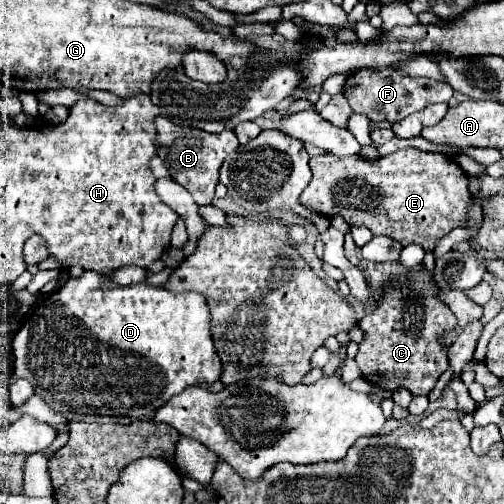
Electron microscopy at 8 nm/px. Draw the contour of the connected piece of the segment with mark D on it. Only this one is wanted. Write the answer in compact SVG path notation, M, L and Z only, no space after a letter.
M85 271L81 277L71 277L59 291L47 295L47 301L41 301L35 305L31 319L21 327L21 331L13 339L13 353L15 353L15 377L25 377L33 383L35 393L41 395L55 411L59 413L89 413L89 415L127 415L131 419L149 419L151 413L155 413L163 403L167 403L173 395L181 393L189 385L197 385L201 381L213 383L221 375L221 359L217 357L217 349L213 345L211 337L211 317L209 317L209 305L201 293L173 293L165 287L149 285L149 283L137 283L121 287L113 281L109 281L107 275Z

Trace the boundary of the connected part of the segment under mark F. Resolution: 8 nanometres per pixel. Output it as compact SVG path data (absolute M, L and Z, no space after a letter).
M367 69L361 73L353 73L345 83L345 95L353 111L367 115L371 121L401 121L407 115L421 111L429 103L449 101L453 97L453 89L449 83L425 79L425 77L405 77L397 69Z

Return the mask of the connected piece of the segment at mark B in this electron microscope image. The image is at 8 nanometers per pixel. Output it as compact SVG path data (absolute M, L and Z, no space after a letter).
M163 115L155 117L155 129L157 129L157 155L163 159L169 177L183 185L193 195L197 205L211 205L215 197L215 185L219 183L219 169L225 157L239 147L235 133L229 129L221 133L205 133L201 129L175 125L167 121Z

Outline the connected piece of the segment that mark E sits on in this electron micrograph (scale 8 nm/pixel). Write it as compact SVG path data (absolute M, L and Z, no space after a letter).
M407 147L407 149L395 151L393 155L377 157L375 161L367 161L361 155L339 159L339 157L333 157L333 153L323 153L323 155L311 157L309 165L313 171L313 179L299 197L303 207L315 213L321 213L325 217L341 215L349 225L363 225L373 235L393 237L405 247L411 243L417 243L425 251L433 251L437 239L445 237L451 229L459 227L467 219L471 193L467 189L467 173L459 167L455 157Z

